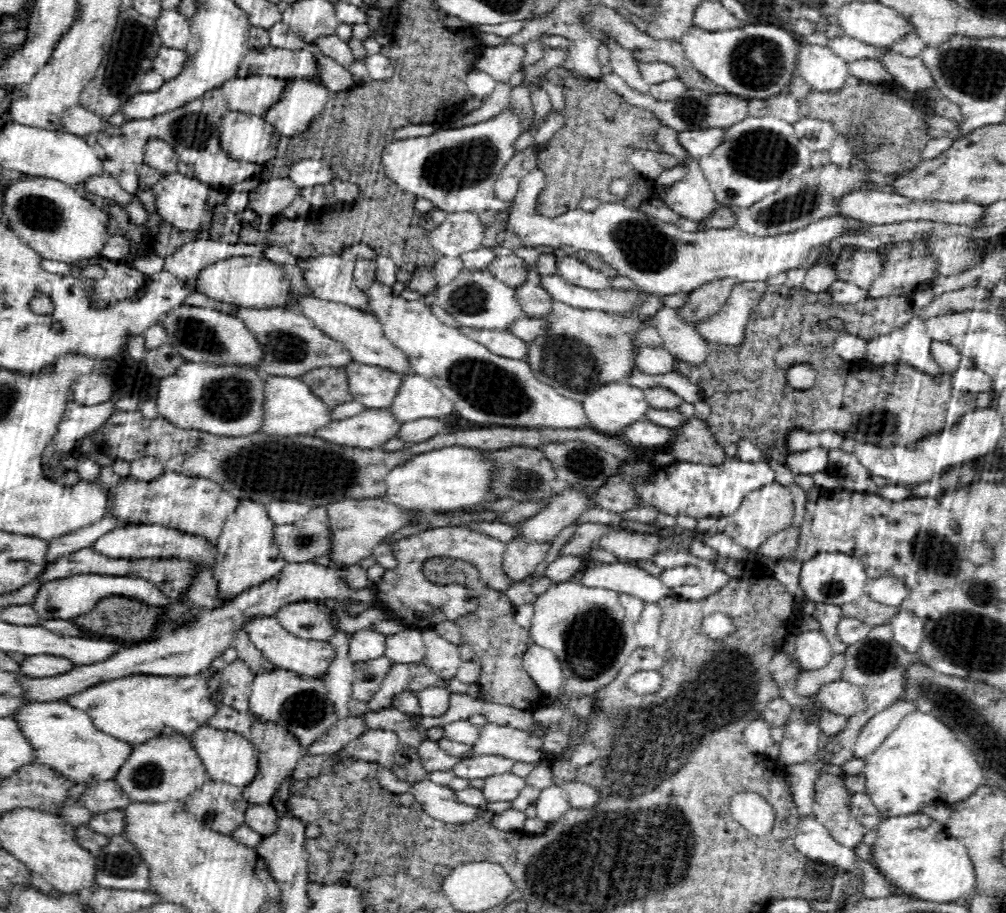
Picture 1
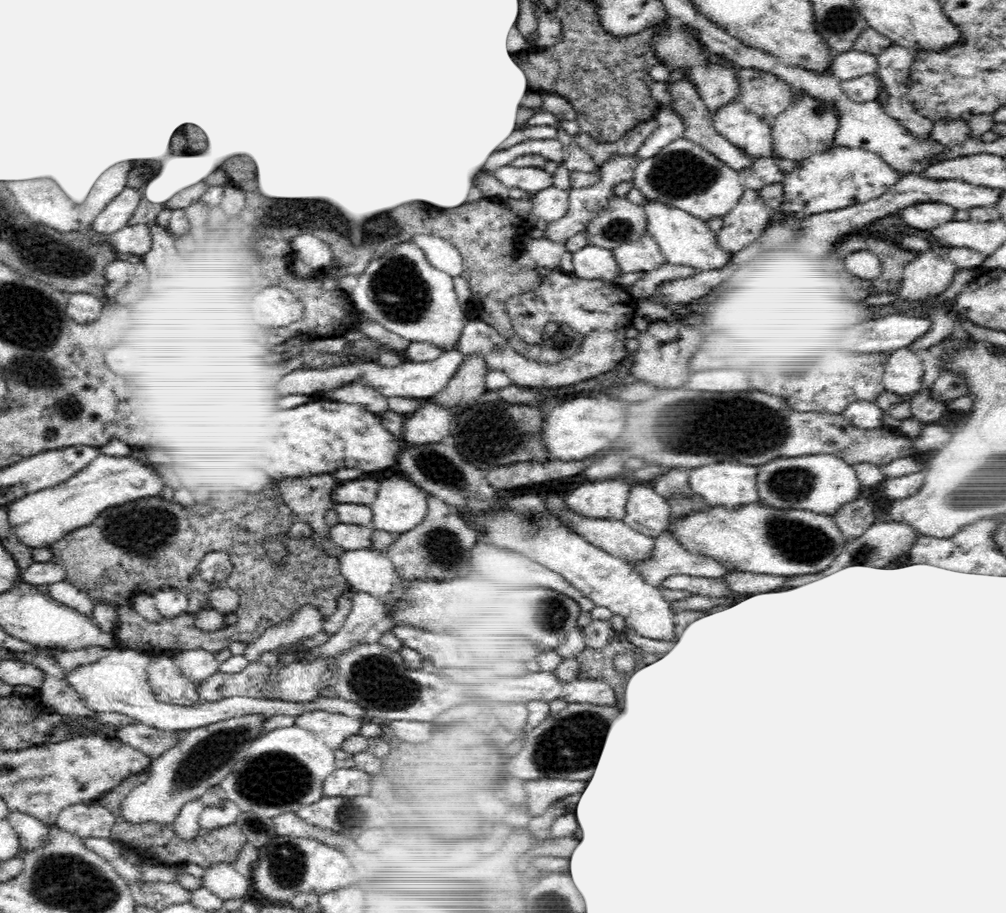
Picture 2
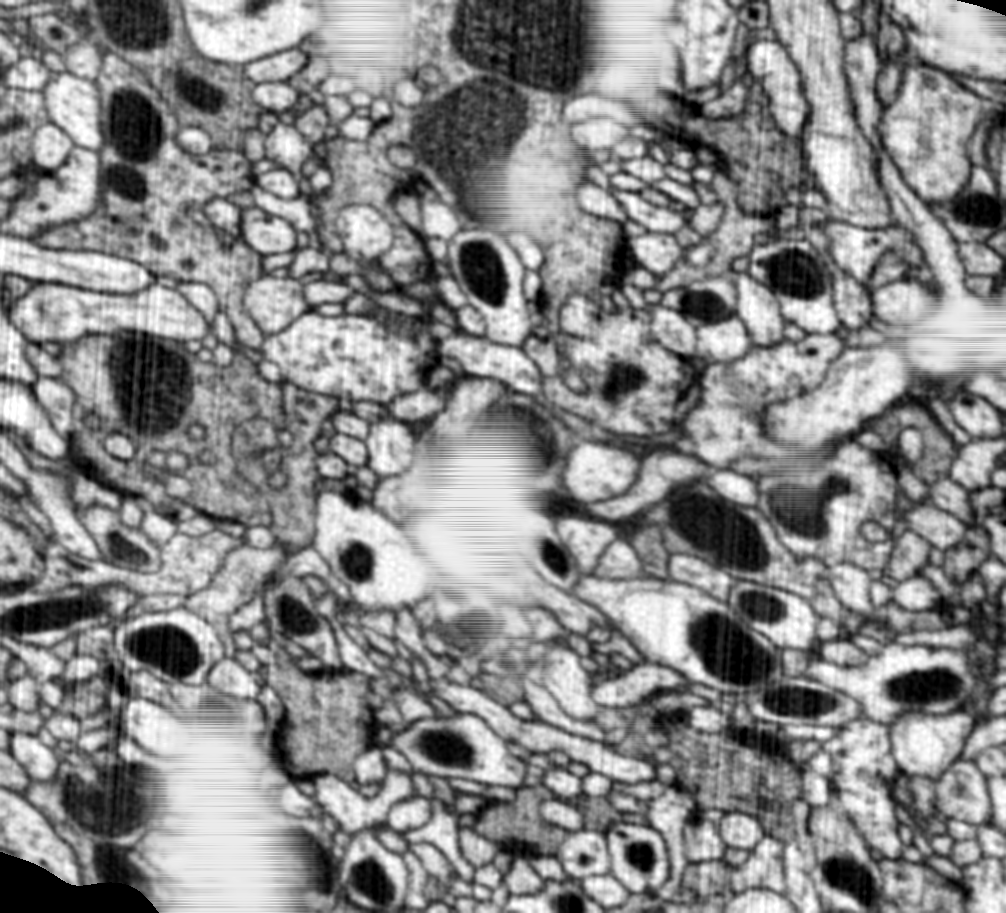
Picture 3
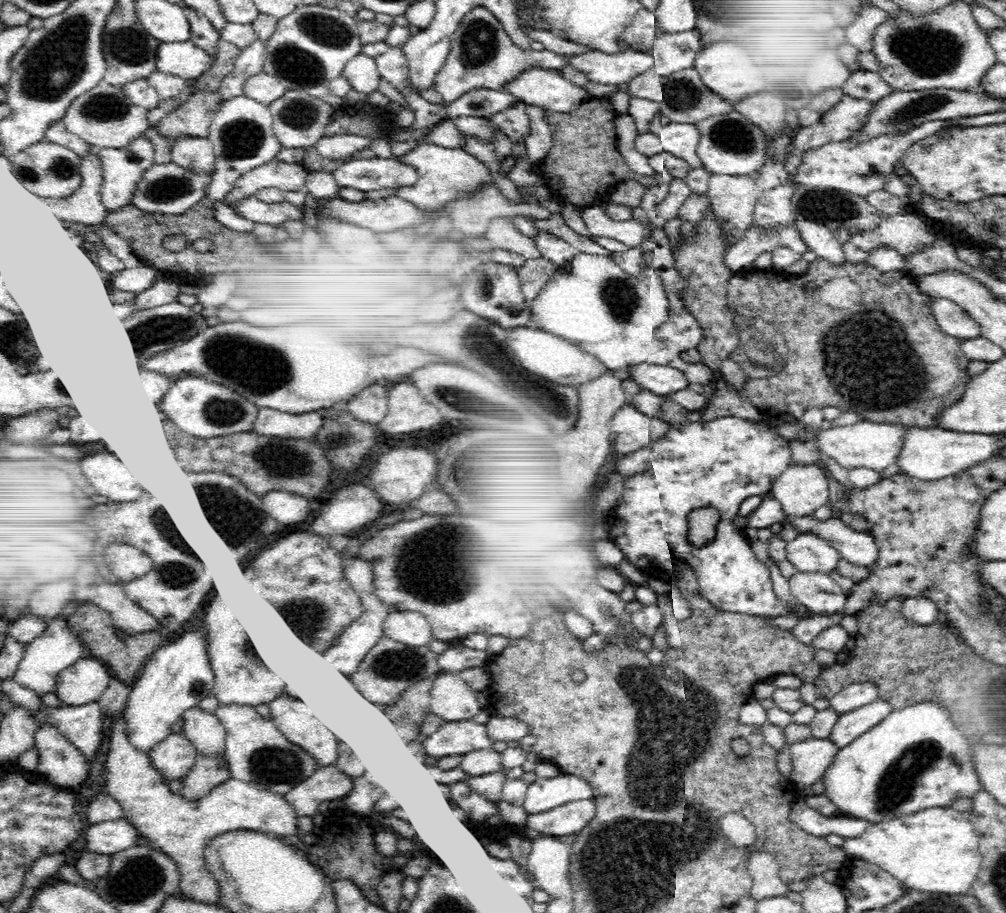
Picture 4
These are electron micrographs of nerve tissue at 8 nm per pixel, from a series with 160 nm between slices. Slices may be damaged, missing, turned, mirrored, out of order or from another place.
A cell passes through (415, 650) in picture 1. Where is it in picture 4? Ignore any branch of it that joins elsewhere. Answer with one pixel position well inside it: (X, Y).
(411, 628)

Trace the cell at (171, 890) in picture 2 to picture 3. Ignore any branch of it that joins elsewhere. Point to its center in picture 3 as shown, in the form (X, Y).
(11, 718)

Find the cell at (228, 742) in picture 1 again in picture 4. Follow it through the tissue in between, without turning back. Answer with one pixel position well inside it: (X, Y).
(181, 830)

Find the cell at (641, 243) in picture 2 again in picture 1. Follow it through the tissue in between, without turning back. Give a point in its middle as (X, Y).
(369, 645)

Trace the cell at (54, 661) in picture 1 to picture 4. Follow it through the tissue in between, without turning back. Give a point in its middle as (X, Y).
(85, 681)

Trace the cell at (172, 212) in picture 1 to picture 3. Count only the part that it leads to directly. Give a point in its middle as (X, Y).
(702, 840)

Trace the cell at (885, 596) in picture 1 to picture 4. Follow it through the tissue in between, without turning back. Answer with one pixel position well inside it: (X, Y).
(859, 547)

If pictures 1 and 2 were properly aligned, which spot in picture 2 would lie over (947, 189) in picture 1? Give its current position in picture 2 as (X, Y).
(84, 761)

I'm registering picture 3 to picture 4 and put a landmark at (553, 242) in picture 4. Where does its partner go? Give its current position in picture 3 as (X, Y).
(391, 647)

